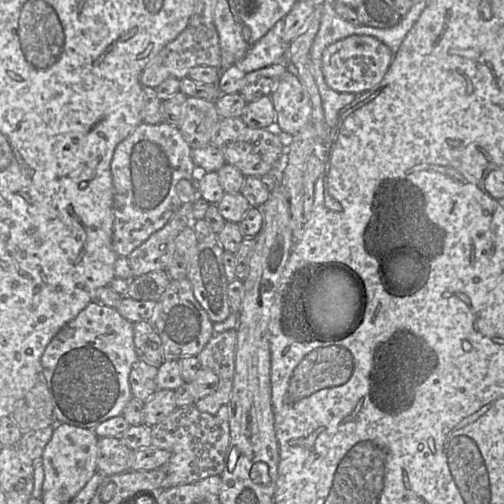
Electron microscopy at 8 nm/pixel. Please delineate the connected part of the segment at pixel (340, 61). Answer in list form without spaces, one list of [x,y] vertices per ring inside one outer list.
[[[352,35],[327,46],[322,56],[322,72],[327,85],[336,92],[364,94],[376,87],[387,73],[394,53],[378,39]]]

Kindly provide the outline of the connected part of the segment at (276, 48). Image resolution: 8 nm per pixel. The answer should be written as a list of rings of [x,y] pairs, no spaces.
[[[284,21],[277,22],[262,38],[254,43],[244,58],[235,65],[249,73],[278,62],[286,62],[289,43],[283,40]]]

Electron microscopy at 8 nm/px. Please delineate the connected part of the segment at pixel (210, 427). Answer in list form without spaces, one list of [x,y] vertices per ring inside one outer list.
[[[190,405],[177,407],[151,428],[151,446],[171,453],[161,489],[191,484],[210,476],[220,476],[230,444],[229,416],[228,405],[222,406],[215,414],[201,412],[194,405]]]

